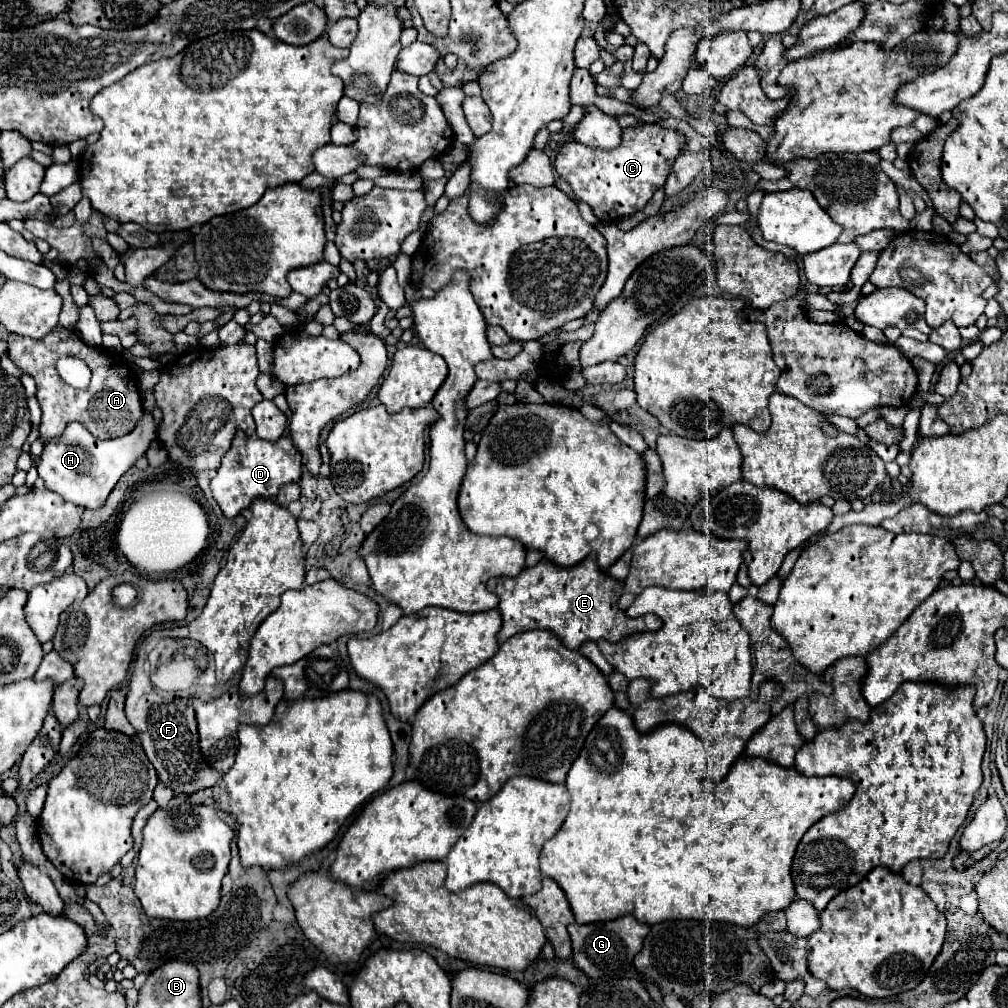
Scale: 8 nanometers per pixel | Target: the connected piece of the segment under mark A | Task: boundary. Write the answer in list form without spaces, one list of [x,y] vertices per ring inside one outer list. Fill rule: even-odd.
[[[55,327],[43,339],[31,339],[31,337],[11,333],[7,337],[7,345],[9,345],[7,353],[11,361],[23,373],[29,373],[37,381],[37,399],[43,409],[43,417],[39,425],[43,441],[59,437],[63,429],[73,421],[83,423],[99,439],[123,437],[135,429],[137,421],[143,415],[143,405],[141,405],[141,395],[137,387],[137,375],[123,361],[121,353],[107,351],[105,347],[89,347],[87,343],[79,339],[75,331],[65,327]],[[63,355],[71,355],[87,363],[87,367],[91,369],[89,387],[73,389],[59,377],[55,363]]]

